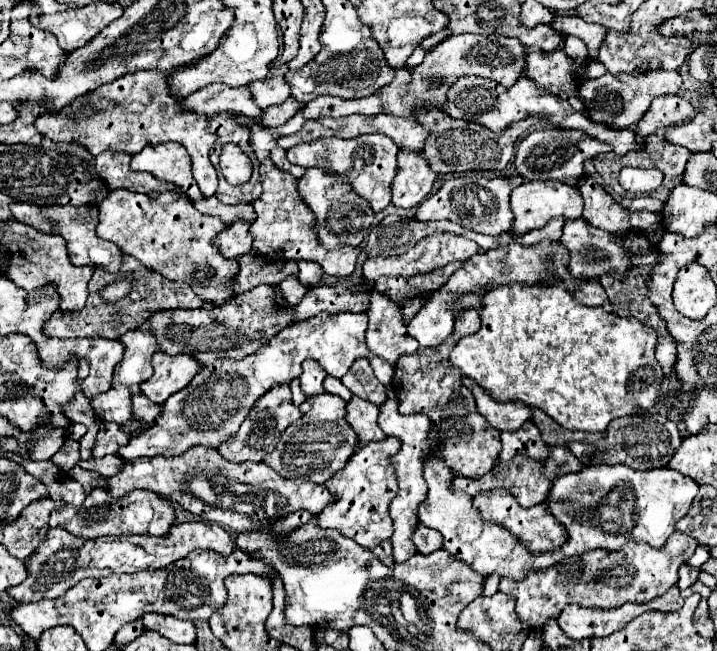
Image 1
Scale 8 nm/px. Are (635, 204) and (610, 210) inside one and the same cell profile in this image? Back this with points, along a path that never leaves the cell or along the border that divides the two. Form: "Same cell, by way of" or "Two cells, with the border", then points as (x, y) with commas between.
Two cells, with the border (610, 195), (619, 204), (621, 204), (621, 206), (628, 208), (630, 211), (649, 211), (650, 213), (661, 214)

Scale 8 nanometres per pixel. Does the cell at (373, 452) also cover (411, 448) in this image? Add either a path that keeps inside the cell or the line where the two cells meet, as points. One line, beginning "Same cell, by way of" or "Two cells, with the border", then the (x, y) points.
Two cells, with the border (387, 436), (397, 437), (401, 441), (400, 450), (389, 458), (390, 465), (395, 471), (398, 482), (397, 495), (392, 499), (389, 506)

